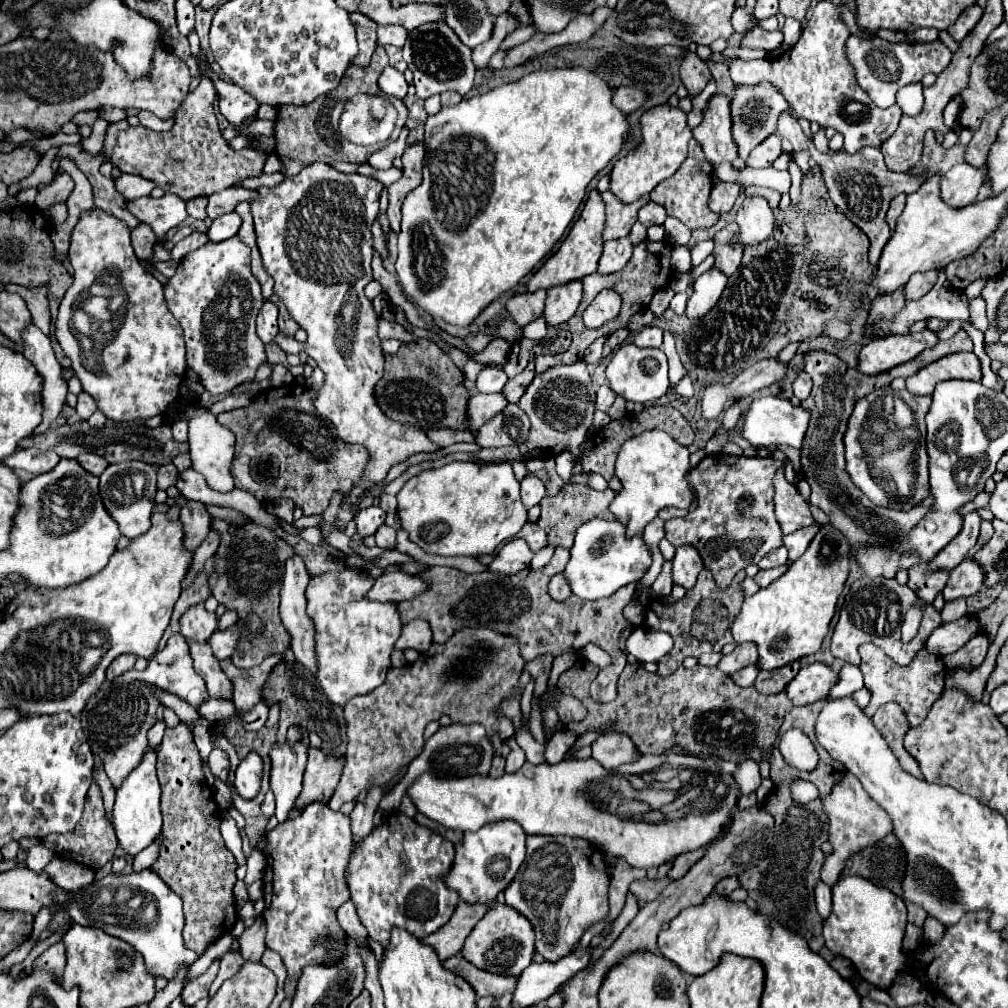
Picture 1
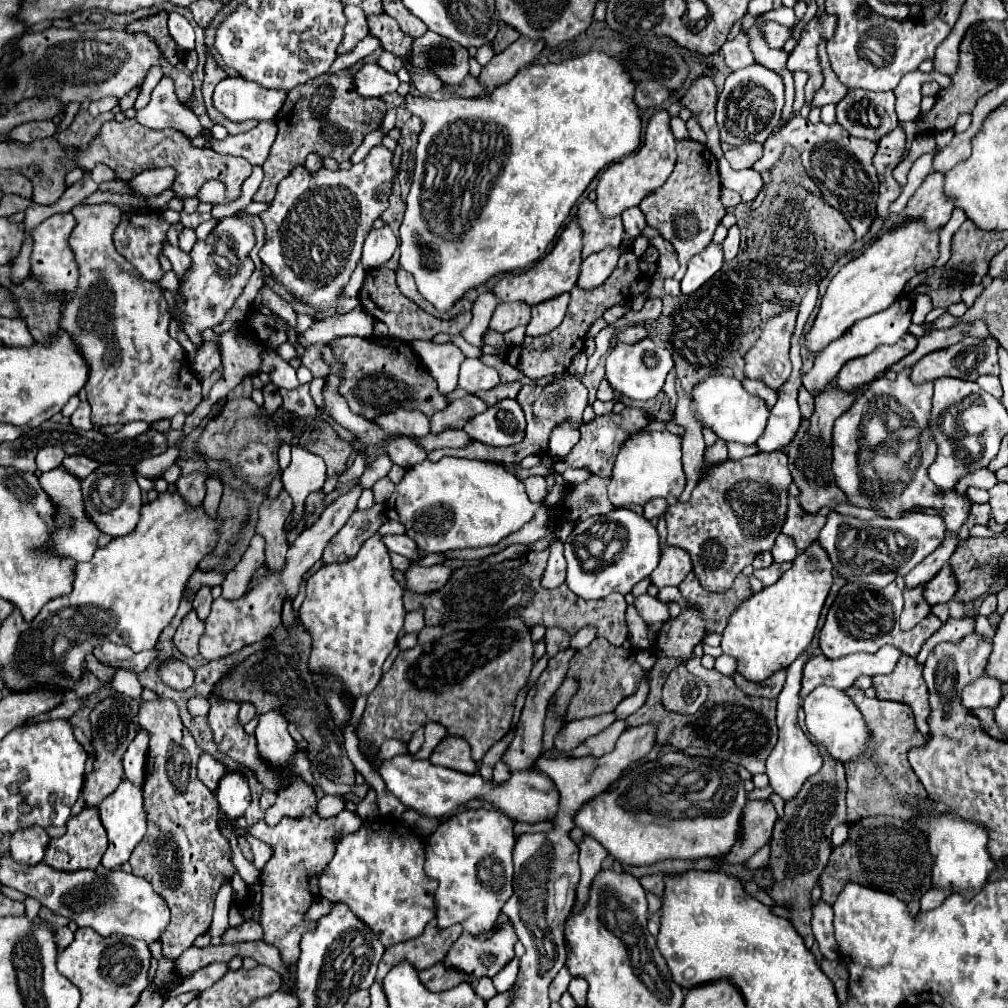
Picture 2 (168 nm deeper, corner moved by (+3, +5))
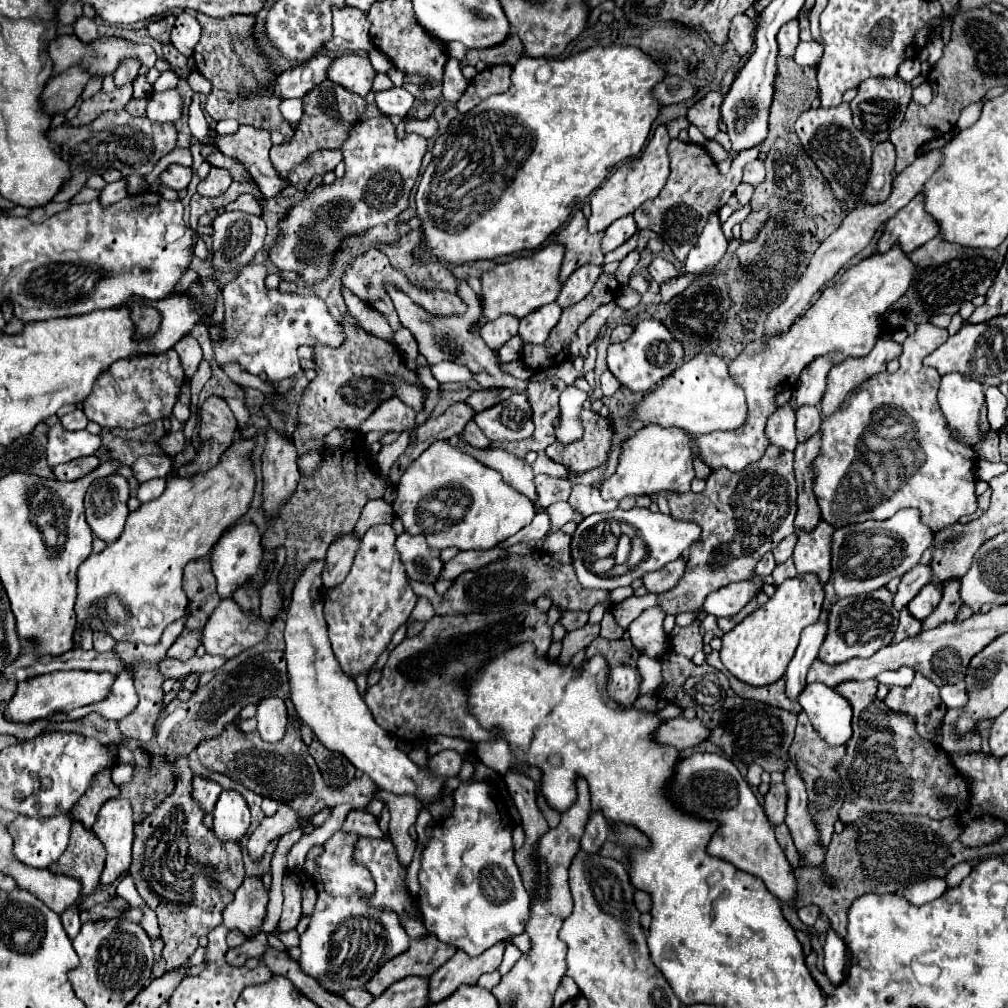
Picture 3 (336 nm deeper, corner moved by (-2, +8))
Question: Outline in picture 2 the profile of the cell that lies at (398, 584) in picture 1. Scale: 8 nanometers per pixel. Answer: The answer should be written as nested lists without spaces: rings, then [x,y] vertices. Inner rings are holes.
[[[436,564],[430,568],[410,566],[404,572],[406,590],[410,590],[410,592],[434,592],[448,582],[450,574],[452,574],[452,568],[442,566],[442,564]]]

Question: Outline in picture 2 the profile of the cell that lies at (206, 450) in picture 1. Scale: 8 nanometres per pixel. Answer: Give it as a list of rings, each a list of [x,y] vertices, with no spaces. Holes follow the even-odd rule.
[[[78,204],[72,208],[72,214],[76,218],[76,228],[70,234],[70,248],[76,256],[80,278],[74,296],[64,304],[58,328],[74,340],[78,352],[88,364],[86,394],[92,406],[92,422],[98,426],[128,424],[134,420],[152,424],[176,414],[190,416],[202,402],[201,383],[190,372],[184,348],[168,334],[172,316],[160,284],[142,278],[134,266],[114,250],[112,234],[120,224],[122,210],[114,204]]]

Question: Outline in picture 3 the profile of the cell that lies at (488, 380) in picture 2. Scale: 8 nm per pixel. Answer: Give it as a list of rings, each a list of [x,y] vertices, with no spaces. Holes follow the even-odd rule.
[[[451,361],[433,365],[431,373],[439,383],[459,383],[459,381],[473,379],[473,375],[471,375],[471,371],[467,371],[467,367],[459,367],[459,363],[451,363]]]

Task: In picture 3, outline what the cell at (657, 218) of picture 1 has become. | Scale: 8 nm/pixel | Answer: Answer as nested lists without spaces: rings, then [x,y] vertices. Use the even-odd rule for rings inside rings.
[[[631,215],[611,223],[603,235],[603,243],[601,243],[601,251],[603,253],[609,253],[613,249],[617,249],[619,245],[623,245],[631,235],[635,235],[637,227],[635,227],[635,221]]]

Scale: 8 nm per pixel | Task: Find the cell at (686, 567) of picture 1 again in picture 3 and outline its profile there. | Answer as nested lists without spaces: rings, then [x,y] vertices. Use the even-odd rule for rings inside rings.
[[[683,559],[671,561],[671,563],[667,563],[667,567],[661,567],[659,571],[643,575],[643,587],[649,593],[669,591],[683,577],[683,571],[685,571],[685,561]]]

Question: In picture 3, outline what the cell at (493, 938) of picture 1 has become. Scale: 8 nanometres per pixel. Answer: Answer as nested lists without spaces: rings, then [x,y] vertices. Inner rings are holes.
[[[503,943],[493,945],[479,957],[469,957],[469,955],[463,955],[463,951],[457,951],[447,963],[443,963],[443,967],[435,971],[435,975],[431,975],[429,1001],[439,1003],[447,999],[463,983],[475,985],[483,973],[493,973],[499,967],[501,957],[503,957]]]

